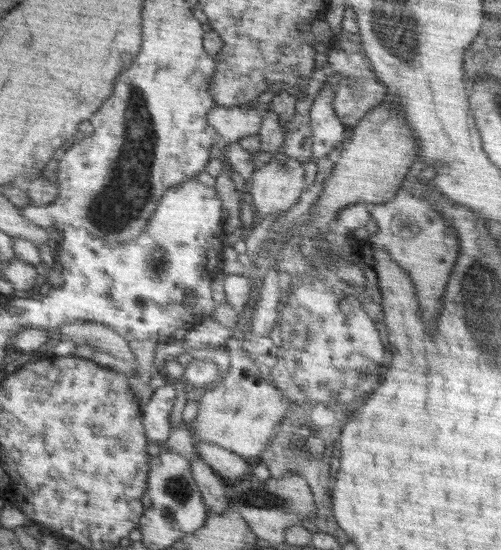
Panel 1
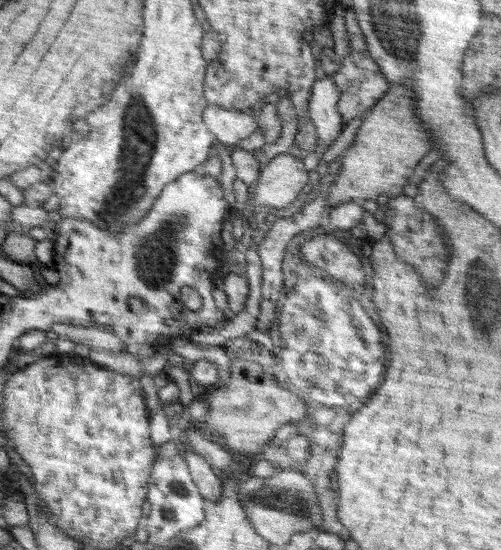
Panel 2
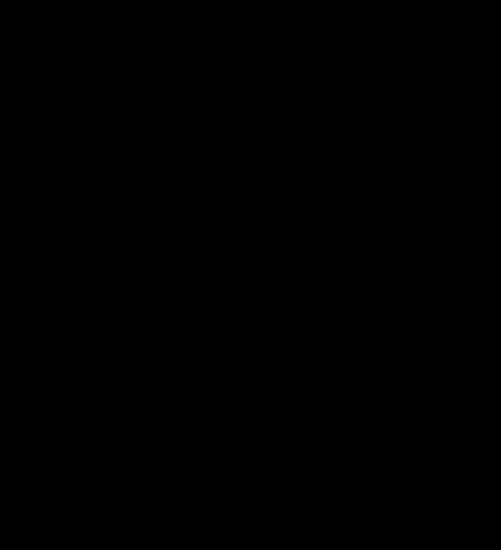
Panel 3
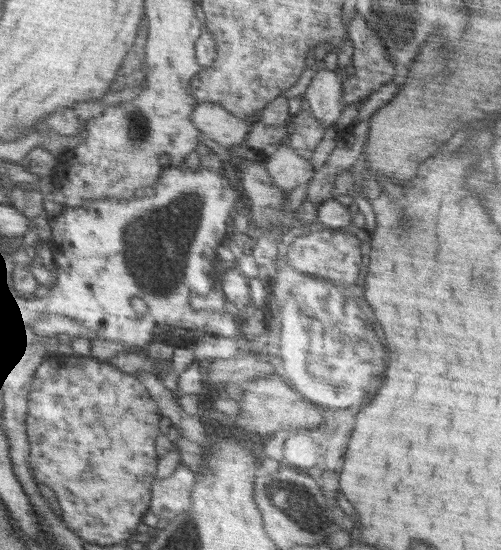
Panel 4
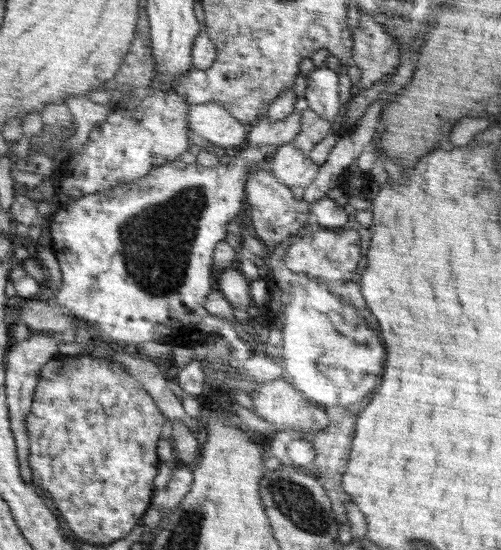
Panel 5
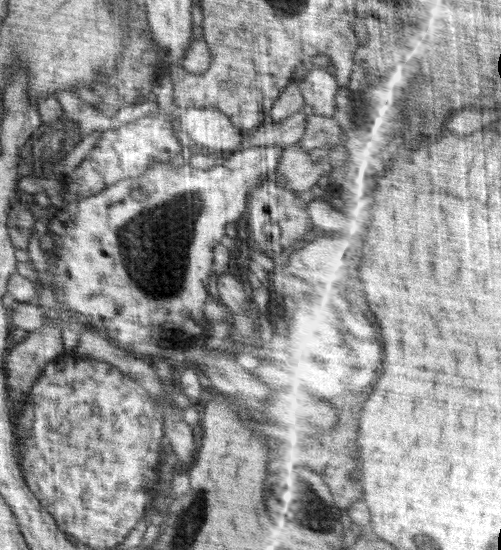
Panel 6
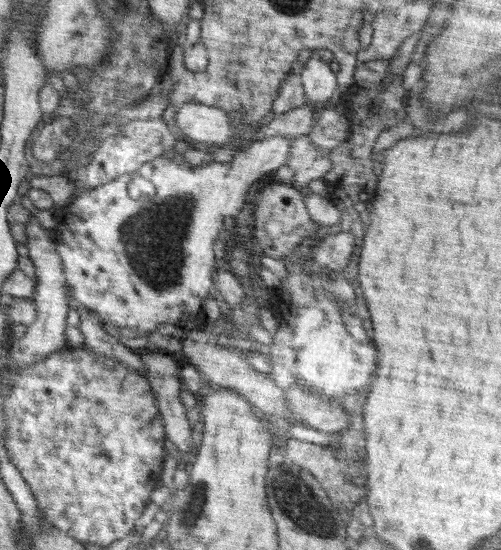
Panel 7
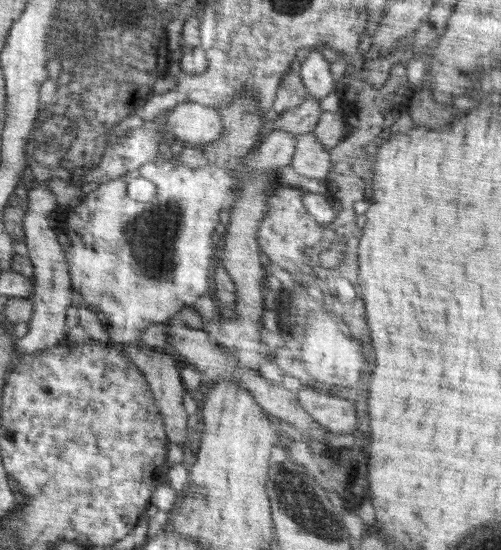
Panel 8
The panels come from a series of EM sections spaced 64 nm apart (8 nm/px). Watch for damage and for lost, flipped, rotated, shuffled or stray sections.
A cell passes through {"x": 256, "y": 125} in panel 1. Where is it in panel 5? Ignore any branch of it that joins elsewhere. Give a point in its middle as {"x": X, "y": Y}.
{"x": 214, "y": 123}

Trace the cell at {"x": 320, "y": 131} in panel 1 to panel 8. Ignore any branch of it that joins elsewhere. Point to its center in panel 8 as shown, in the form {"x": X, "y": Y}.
{"x": 316, "y": 73}

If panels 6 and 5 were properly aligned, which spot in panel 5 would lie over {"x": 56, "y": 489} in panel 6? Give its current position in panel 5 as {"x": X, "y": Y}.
{"x": 57, "y": 485}

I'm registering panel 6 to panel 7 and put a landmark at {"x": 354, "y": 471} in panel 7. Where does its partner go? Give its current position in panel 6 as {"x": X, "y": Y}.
{"x": 355, "y": 467}

